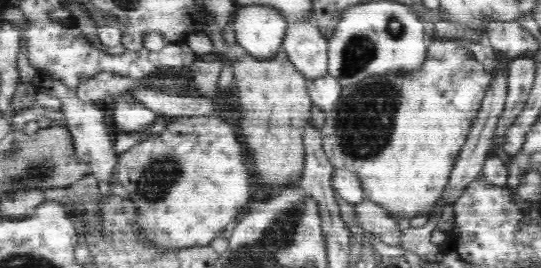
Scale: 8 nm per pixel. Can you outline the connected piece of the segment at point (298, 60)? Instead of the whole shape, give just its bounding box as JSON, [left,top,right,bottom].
[282,20,329,80]

